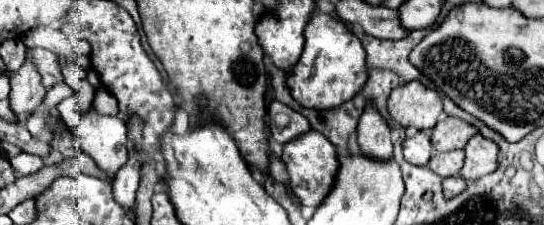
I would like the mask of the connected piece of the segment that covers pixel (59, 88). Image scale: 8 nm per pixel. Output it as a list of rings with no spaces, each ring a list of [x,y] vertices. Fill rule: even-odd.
[[[59,82],[59,84],[55,84],[49,92],[47,92],[47,98],[45,98],[45,106],[49,108],[49,110],[55,110],[55,106],[63,100],[63,98],[67,98],[67,96],[71,96],[71,88],[65,84],[65,82]]]

